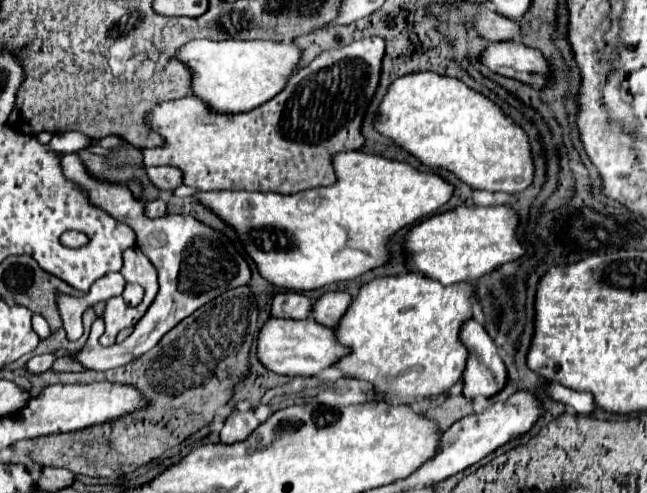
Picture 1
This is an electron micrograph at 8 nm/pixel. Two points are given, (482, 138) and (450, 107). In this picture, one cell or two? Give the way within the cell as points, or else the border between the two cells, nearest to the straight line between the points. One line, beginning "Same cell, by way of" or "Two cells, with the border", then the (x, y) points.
Same cell, by way of (462, 122)

